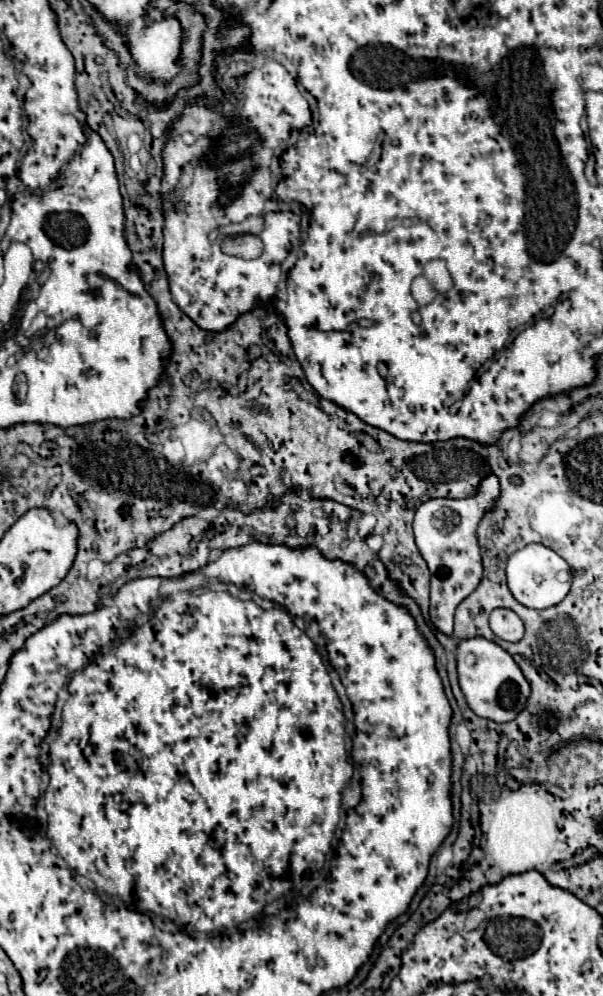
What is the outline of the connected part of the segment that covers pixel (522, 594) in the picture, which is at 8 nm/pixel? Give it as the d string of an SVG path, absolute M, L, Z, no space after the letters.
M529 544L523 550L515 552L509 560L507 560L507 584L511 594L515 596L515 600L527 608L535 608L535 610L543 610L543 608L551 608L555 604L559 604L569 588L571 588L571 568L569 564L555 554L551 548L543 546L543 544Z

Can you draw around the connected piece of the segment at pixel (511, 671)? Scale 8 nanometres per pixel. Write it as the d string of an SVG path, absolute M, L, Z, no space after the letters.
M481 636L457 642L457 674L469 708L477 716L493 722L513 720L523 710L529 696L529 682L521 674L515 660L499 644Z

